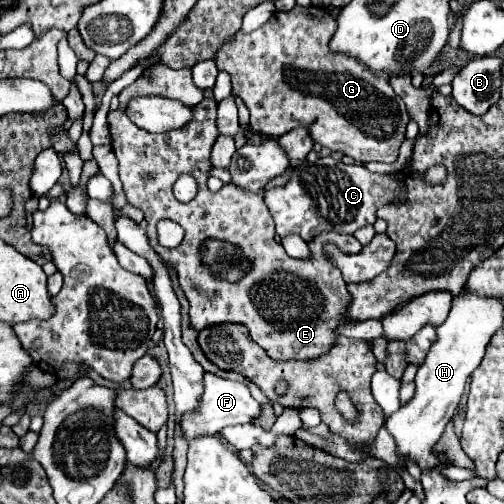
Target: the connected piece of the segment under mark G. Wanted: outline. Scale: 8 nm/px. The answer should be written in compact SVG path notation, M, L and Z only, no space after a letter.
M296 5L292 11L286 11L286 13L276 11L274 15L278 15L278 17L270 17L270 19L268 19L262 27L258 27L256 31L246 33L246 35L238 33L236 37L232 37L228 43L224 43L224 49L222 49L222 51L218 53L218 57L216 57L218 69L224 69L224 71L230 73L230 77L232 77L232 91L244 101L244 105L246 105L248 111L250 111L250 127L252 127L254 131L258 131L258 133L272 135L272 137L280 137L280 135L284 135L284 133L288 133L288 131L292 131L292 129L296 129L296 127L304 127L304 129L308 129L312 141L316 141L316 143L320 143L322 147L328 147L328 149L332 149L332 151L340 151L340 153L344 153L344 155L348 155L348 157L352 157L352 159L356 159L356 161L360 161L360 163L370 163L370 161L392 163L392 161L396 161L398 149L400 149L402 141L406 139L406 125L408 125L410 119L408 119L408 113L406 113L406 105L402 103L400 97L396 97L394 89L392 89L390 83L384 79L384 75L372 75L362 63L356 63L356 59L348 59L346 55L332 55L332 53L328 51L328 41L330 41L330 37L332 37L334 31L336 31L336 19L334 19L326 9L314 7L314 5L312 5L312 7L300 7L300 5Z

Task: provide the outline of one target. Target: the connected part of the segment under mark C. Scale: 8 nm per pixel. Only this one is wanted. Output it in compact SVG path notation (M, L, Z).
M318 157L314 163L300 163L292 169L286 187L264 191L264 201L274 217L276 233L280 237L298 233L304 241L312 241L324 231L348 233L364 225L374 225L376 211L384 205L402 203L406 195L404 175L398 173L370 173L364 165L344 165L334 157Z

